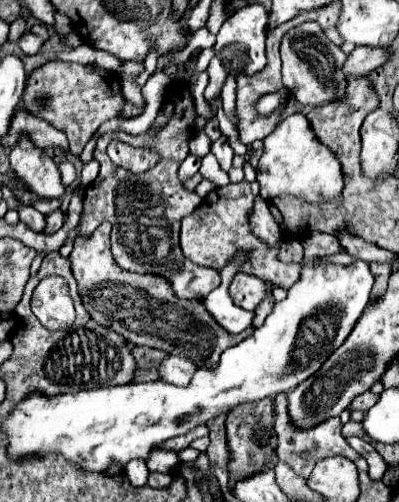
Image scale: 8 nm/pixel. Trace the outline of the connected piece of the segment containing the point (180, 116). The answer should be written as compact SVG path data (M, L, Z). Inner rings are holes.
M175 79L165 95L165 103L173 105L173 117L163 127L159 127L159 131L145 131L143 135L109 131L97 139L95 159L101 163L101 173L85 189L83 213L77 231L81 237L89 237L95 227L99 227L103 221L109 221L113 225L111 253L117 267L131 273L153 273L167 279L175 297L179 299L205 299L207 293L219 287L219 271L191 263L189 259L185 259L179 247L181 219L191 215L203 201L197 193L187 191L177 177L179 165L189 155L189 139L193 133L191 129L195 127L195 121L199 117L195 111L191 83L185 79ZM113 139L125 141L135 147L153 147L161 155L161 161L145 173L131 173L123 167L117 167L107 155L107 145Z

